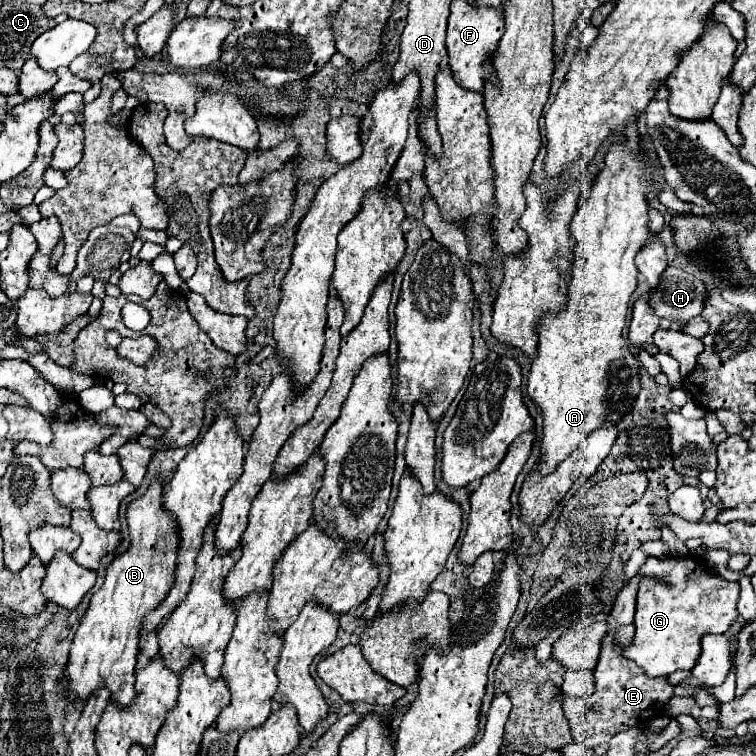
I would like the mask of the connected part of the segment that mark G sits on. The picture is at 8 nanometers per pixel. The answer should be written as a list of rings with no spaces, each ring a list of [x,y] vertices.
[[[685,554],[685,556],[663,556],[663,558],[655,558],[655,556],[649,556],[647,562],[639,568],[639,576],[641,576],[641,584],[639,584],[639,592],[637,592],[637,614],[635,614],[635,626],[637,626],[637,634],[635,634],[635,644],[633,646],[625,646],[623,648],[623,656],[627,656],[629,660],[637,662],[637,666],[641,666],[645,670],[647,676],[667,676],[675,670],[691,670],[695,664],[697,664],[697,658],[699,658],[699,652],[701,652],[701,638],[711,632],[711,634],[725,634],[729,630],[729,626],[737,620],[737,600],[739,600],[739,582],[729,582],[717,574],[713,574],[709,570],[709,566],[705,564],[705,560],[691,560],[693,554]]]

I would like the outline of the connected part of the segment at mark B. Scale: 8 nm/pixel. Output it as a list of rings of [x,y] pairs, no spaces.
[[[153,480],[145,496],[137,498],[127,508],[131,548],[117,556],[105,574],[105,584],[93,594],[87,614],[75,634],[71,656],[67,662],[67,680],[73,700],[89,700],[99,688],[111,692],[109,700],[117,706],[129,706],[135,698],[135,664],[139,654],[139,630],[143,616],[157,608],[173,586],[177,570],[179,536],[175,518],[163,508],[163,486]]]

